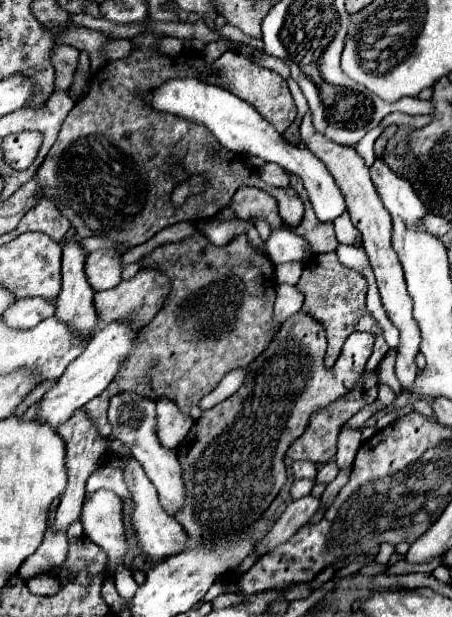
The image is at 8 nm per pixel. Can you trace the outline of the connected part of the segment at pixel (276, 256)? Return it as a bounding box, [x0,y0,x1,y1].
[265,228,311,264]

